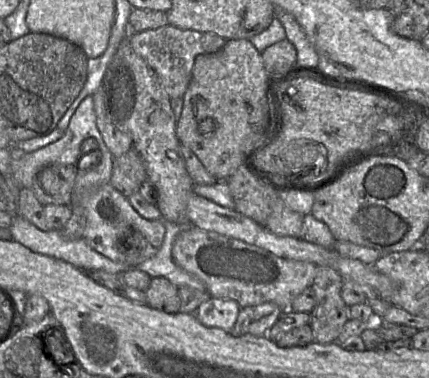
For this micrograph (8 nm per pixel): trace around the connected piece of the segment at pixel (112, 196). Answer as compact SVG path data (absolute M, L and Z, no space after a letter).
M110 183L101 185L86 196L86 225L82 238L95 251L117 263L138 264L155 256L165 236L164 222L142 217L129 199Z

